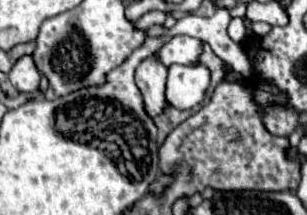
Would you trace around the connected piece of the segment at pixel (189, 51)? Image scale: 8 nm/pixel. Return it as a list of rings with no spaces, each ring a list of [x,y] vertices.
[[[175,36],[171,42],[167,42],[155,56],[165,64],[187,64],[197,62],[201,54],[201,40],[191,36]]]

